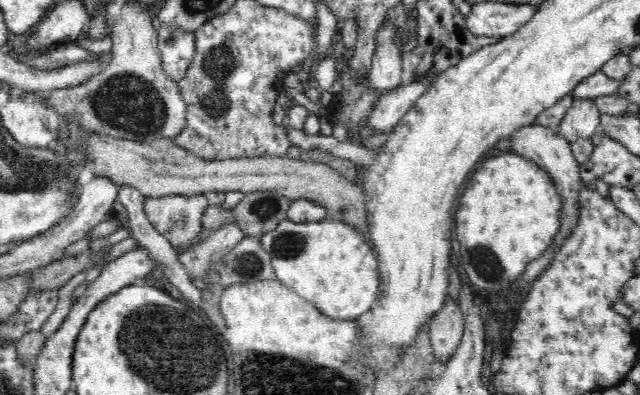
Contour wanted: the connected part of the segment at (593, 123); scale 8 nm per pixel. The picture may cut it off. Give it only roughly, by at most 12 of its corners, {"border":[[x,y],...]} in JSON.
{"border":[[574,98],[557,133],[570,142],[600,130],[601,110]]}

